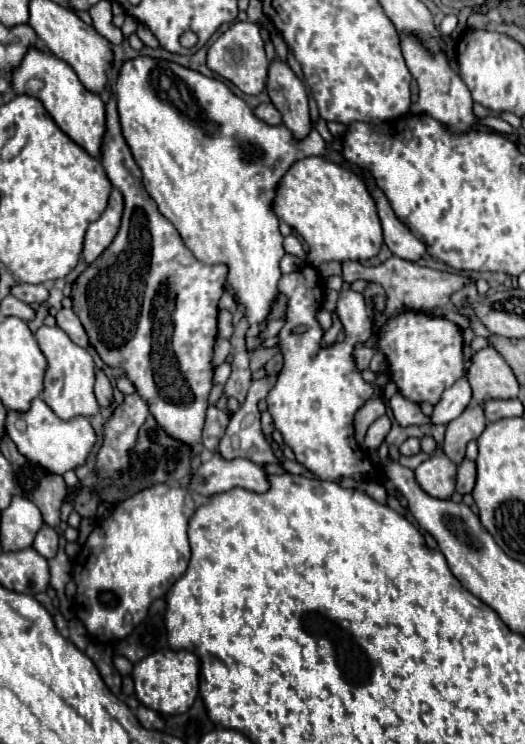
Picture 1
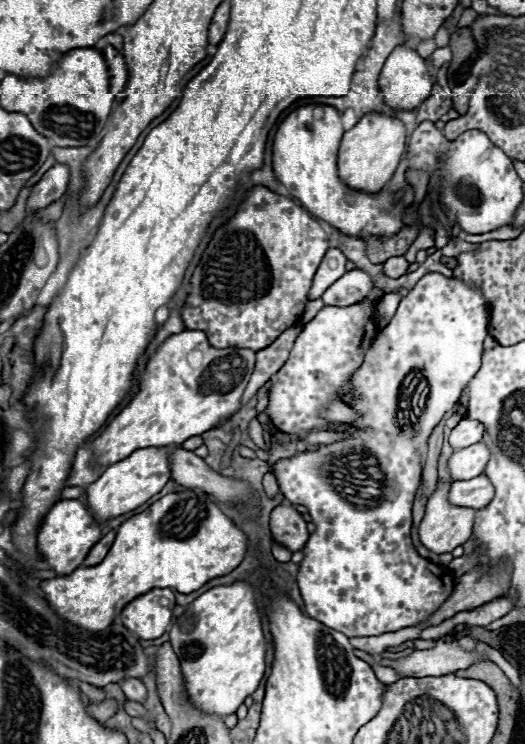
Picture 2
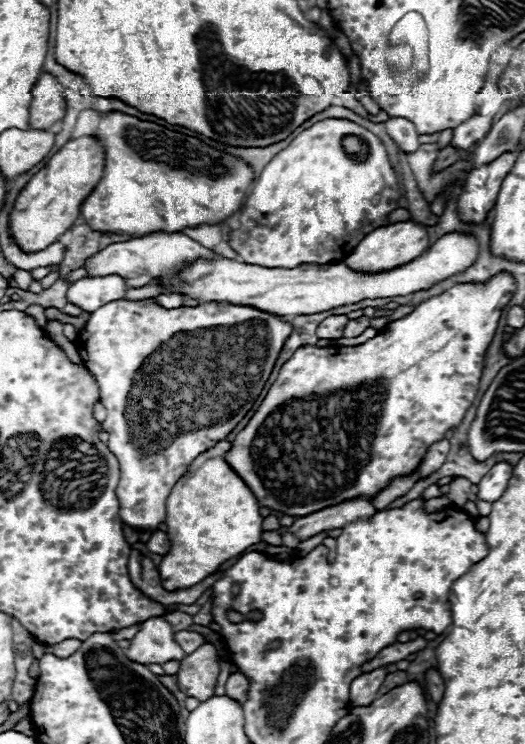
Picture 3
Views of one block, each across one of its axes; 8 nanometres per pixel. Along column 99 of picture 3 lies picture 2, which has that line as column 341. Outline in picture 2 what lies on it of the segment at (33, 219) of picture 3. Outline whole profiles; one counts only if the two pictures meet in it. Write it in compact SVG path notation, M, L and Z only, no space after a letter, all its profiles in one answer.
M366 114L342 138L338 150L338 178L352 190L376 194L392 178L404 154L404 148L406 148L406 132L400 120L382 114Z

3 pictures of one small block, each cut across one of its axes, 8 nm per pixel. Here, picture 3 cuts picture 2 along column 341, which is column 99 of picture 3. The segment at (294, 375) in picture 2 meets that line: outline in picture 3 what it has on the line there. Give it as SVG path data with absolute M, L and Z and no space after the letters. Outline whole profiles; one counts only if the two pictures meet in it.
M118 300L90 312L74 344L86 370L98 382L100 402L108 412L102 430L110 434L106 446L120 464L116 496L124 524L156 530L158 524L166 520L166 500L174 484L184 476L198 454L214 448L246 416L262 392L290 332L292 326L274 314L224 302L164 310L150 302L144 304L144 300Z

